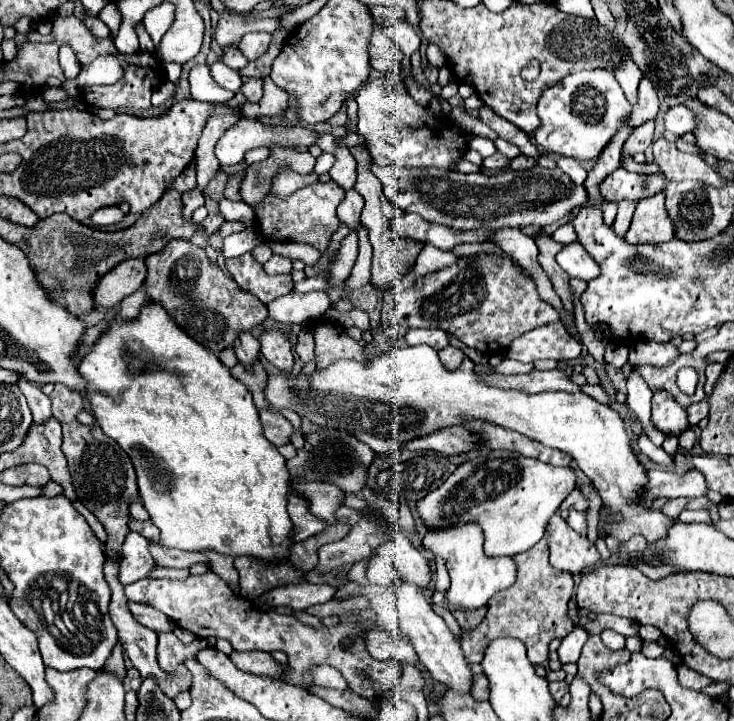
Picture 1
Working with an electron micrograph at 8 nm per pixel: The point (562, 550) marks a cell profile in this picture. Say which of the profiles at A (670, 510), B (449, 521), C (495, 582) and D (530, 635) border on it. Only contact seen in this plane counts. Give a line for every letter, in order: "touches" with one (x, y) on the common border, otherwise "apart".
A: apart
B: touches (546, 524)
C: apart
D: touches (550, 561)

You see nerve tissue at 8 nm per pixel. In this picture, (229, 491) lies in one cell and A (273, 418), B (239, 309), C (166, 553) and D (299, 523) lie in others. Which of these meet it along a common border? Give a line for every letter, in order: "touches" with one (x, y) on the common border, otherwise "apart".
A: touches (262, 431)
B: touches (181, 327)
C: touches (181, 549)
D: touches (289, 517)

